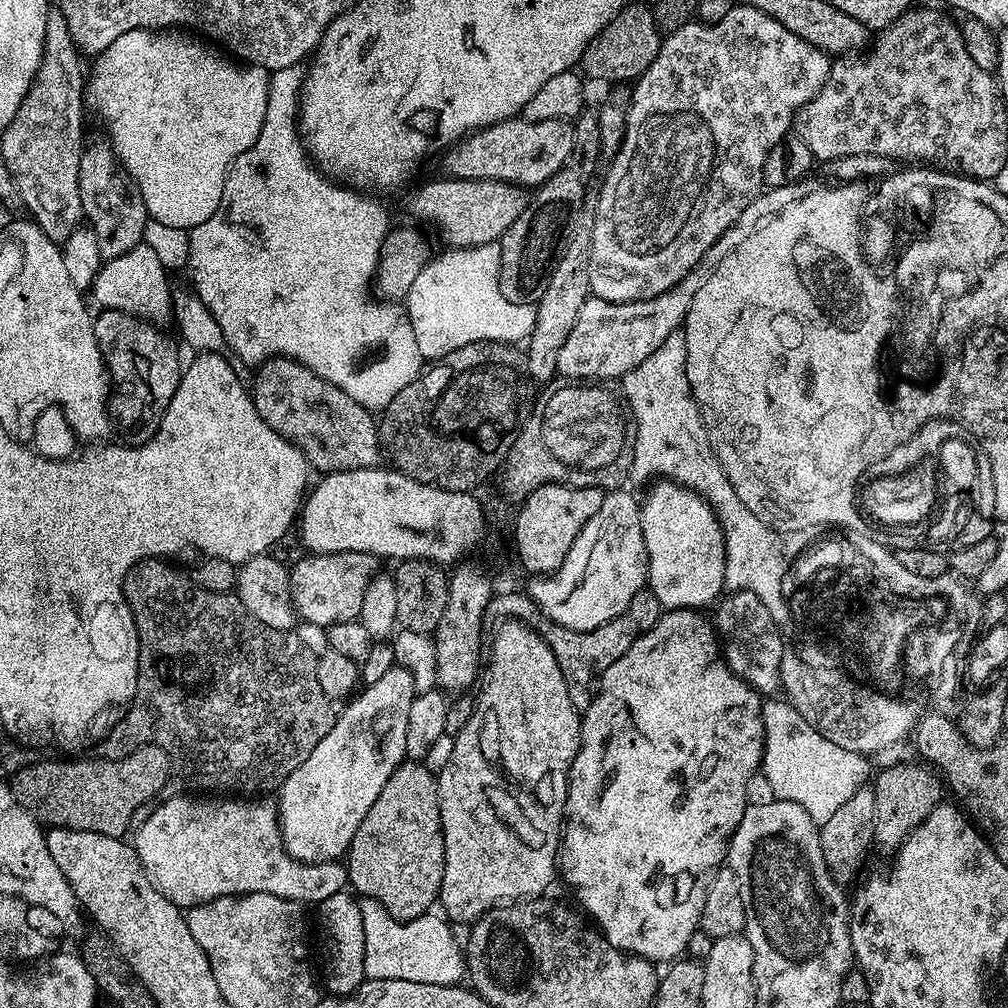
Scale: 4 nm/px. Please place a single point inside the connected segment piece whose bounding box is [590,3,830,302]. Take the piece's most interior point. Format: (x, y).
(717, 98)

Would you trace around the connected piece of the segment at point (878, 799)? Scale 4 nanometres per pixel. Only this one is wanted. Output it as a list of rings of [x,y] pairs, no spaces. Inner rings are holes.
[[[920,762],[915,763],[892,764],[889,768],[882,769],[880,773],[878,771],[875,773],[876,784],[871,785],[874,794],[872,839],[875,847],[889,848],[889,850],[899,848],[905,838],[942,803],[942,797],[940,797],[941,777],[931,767]]]

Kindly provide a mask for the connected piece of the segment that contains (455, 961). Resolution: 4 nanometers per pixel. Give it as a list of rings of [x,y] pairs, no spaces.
[[[374,898],[360,900],[362,931],[366,937],[364,975],[370,980],[401,980],[427,984],[459,985],[466,976],[466,952],[456,941],[453,925],[443,915],[396,920]]]

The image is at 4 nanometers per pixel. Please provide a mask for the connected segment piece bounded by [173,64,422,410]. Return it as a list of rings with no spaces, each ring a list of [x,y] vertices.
[[[300,64],[289,68],[277,68],[271,73],[266,118],[254,146],[238,154],[238,158],[230,166],[218,210],[214,210],[214,214],[206,218],[206,222],[202,222],[188,233],[189,258],[186,274],[192,279],[192,284],[196,287],[196,294],[200,299],[194,294],[179,291],[173,297],[173,315],[175,319],[178,318],[180,332],[187,344],[194,348],[193,351],[216,352],[220,355],[231,353],[229,357],[231,366],[245,384],[249,383],[252,378],[251,369],[248,370],[246,364],[259,366],[265,360],[272,359],[273,356],[289,356],[291,360],[297,360],[299,364],[304,364],[310,370],[314,370],[314,374],[326,378],[326,382],[338,386],[338,390],[350,394],[354,402],[364,405],[369,410],[383,410],[396,397],[398,390],[406,390],[406,386],[410,386],[410,382],[414,382],[422,371],[422,357],[414,336],[414,326],[410,322],[407,311],[396,302],[372,304],[371,298],[368,297],[368,287],[369,290],[373,287],[379,266],[380,251],[390,229],[388,212],[372,197],[375,195],[361,194],[355,187],[345,186],[329,178],[310,159],[302,143],[298,127],[300,90],[304,86],[304,74],[305,69]]]

